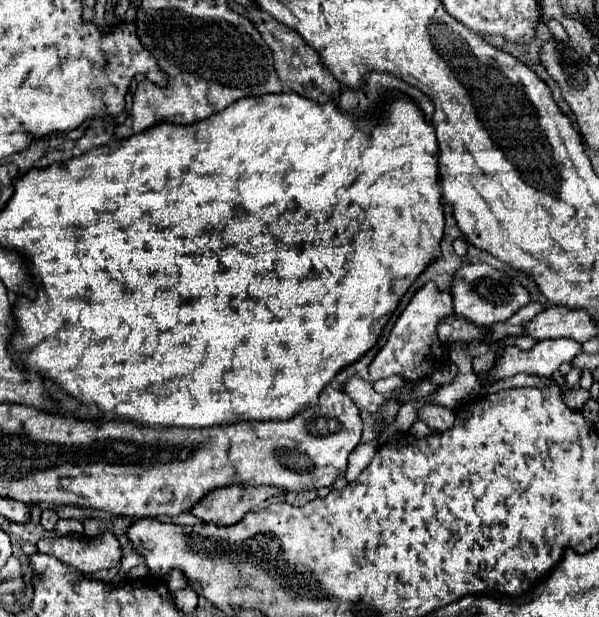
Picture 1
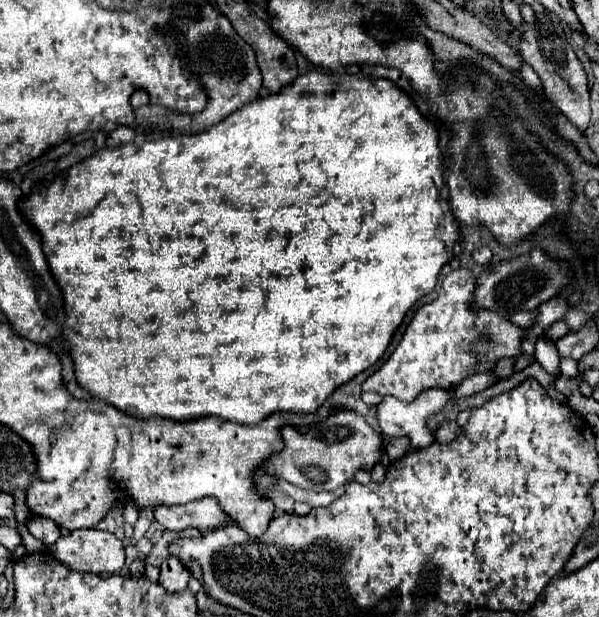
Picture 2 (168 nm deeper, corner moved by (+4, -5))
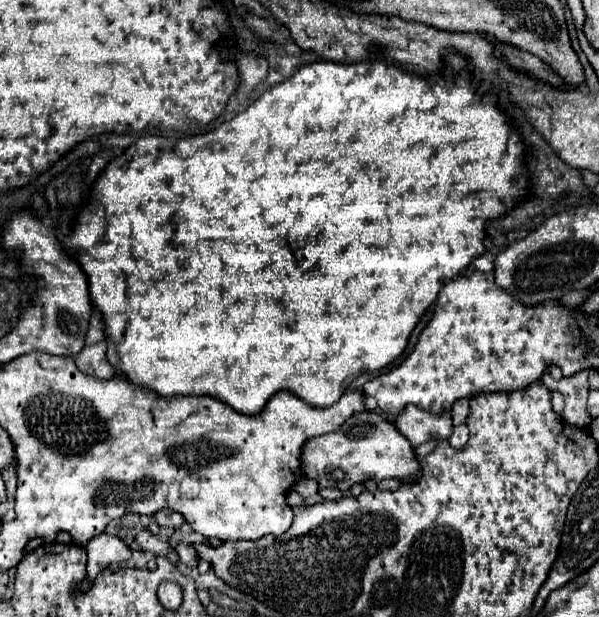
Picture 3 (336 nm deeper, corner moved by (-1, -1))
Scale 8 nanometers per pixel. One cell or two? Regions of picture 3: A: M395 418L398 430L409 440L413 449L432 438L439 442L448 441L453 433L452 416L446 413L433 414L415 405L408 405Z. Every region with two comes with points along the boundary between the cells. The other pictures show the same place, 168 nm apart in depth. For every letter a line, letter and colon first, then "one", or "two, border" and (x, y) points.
A: one

